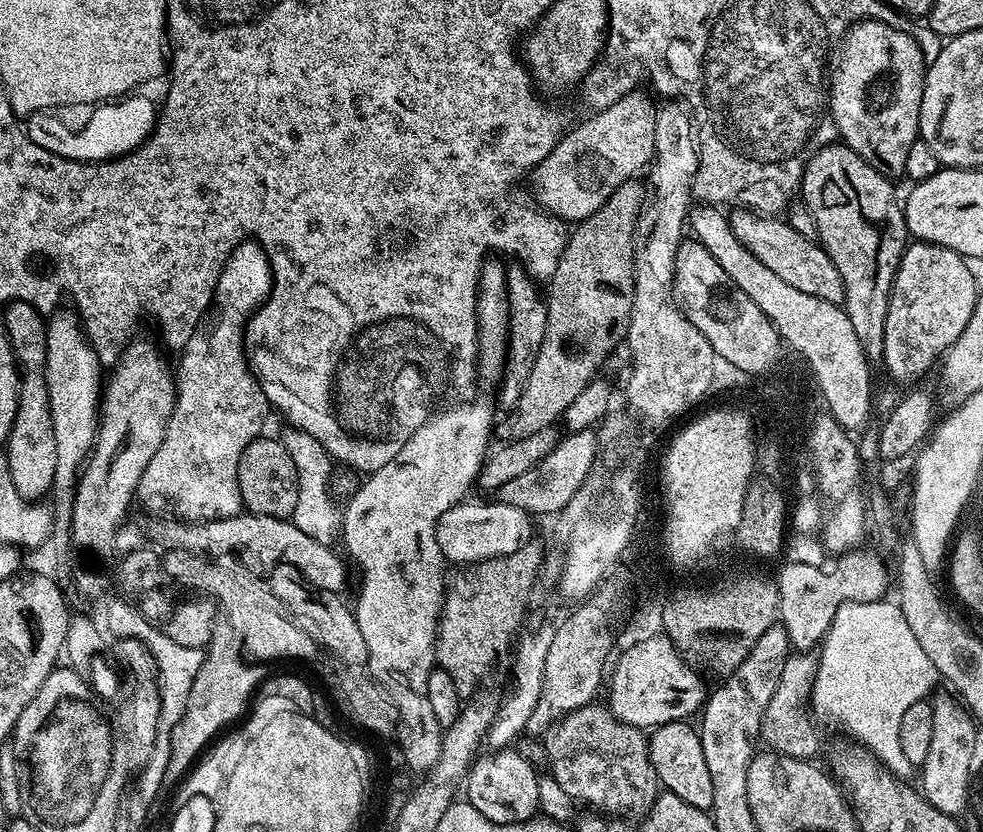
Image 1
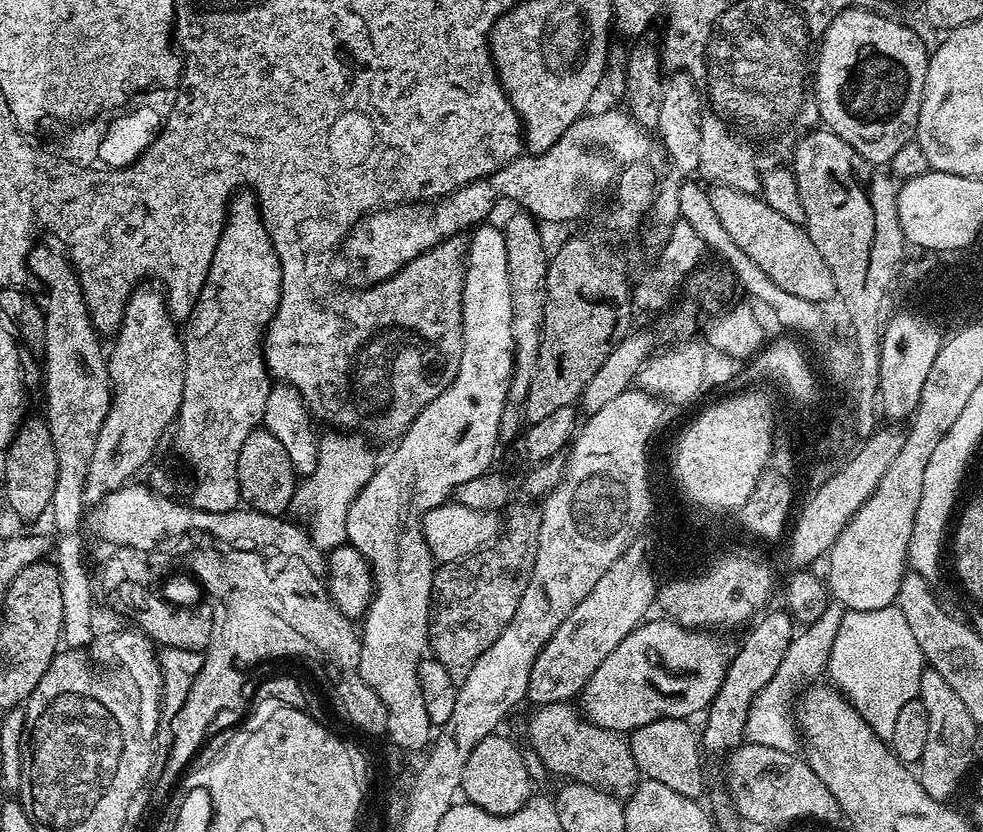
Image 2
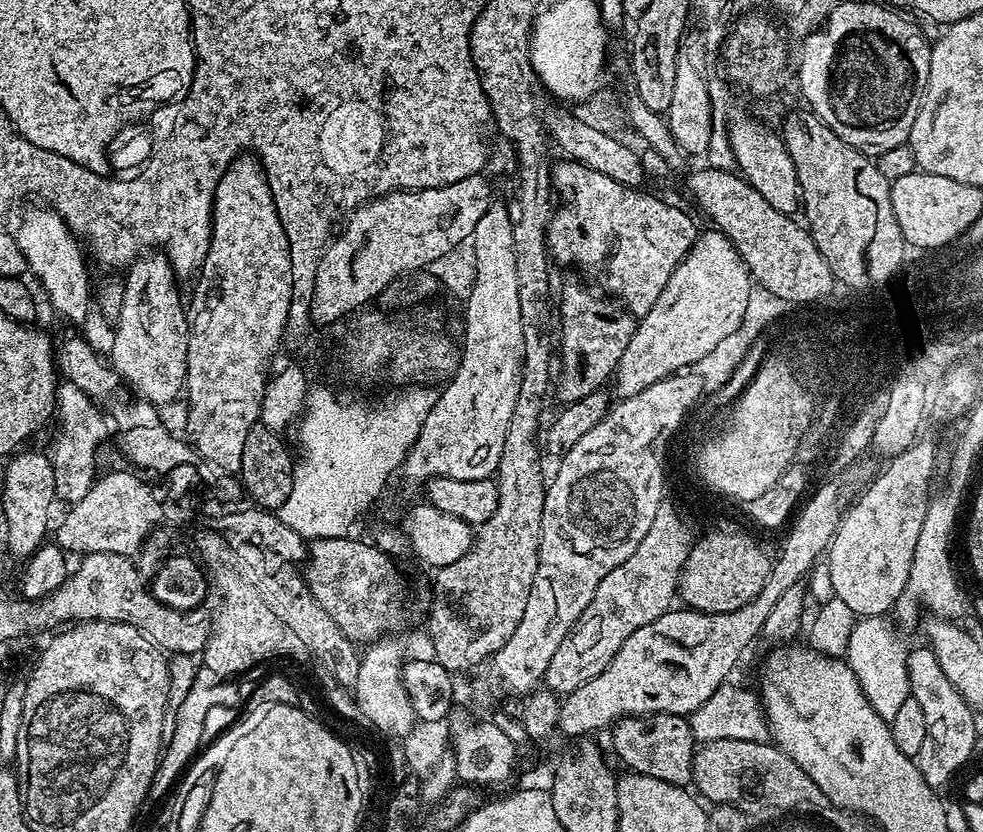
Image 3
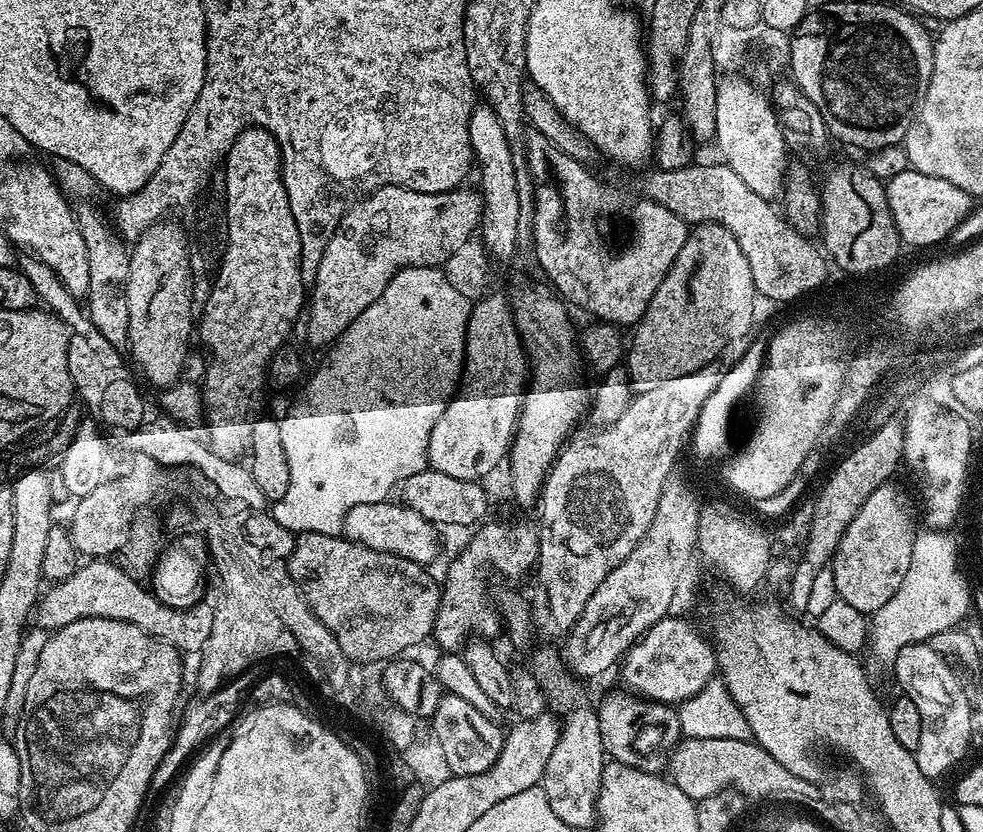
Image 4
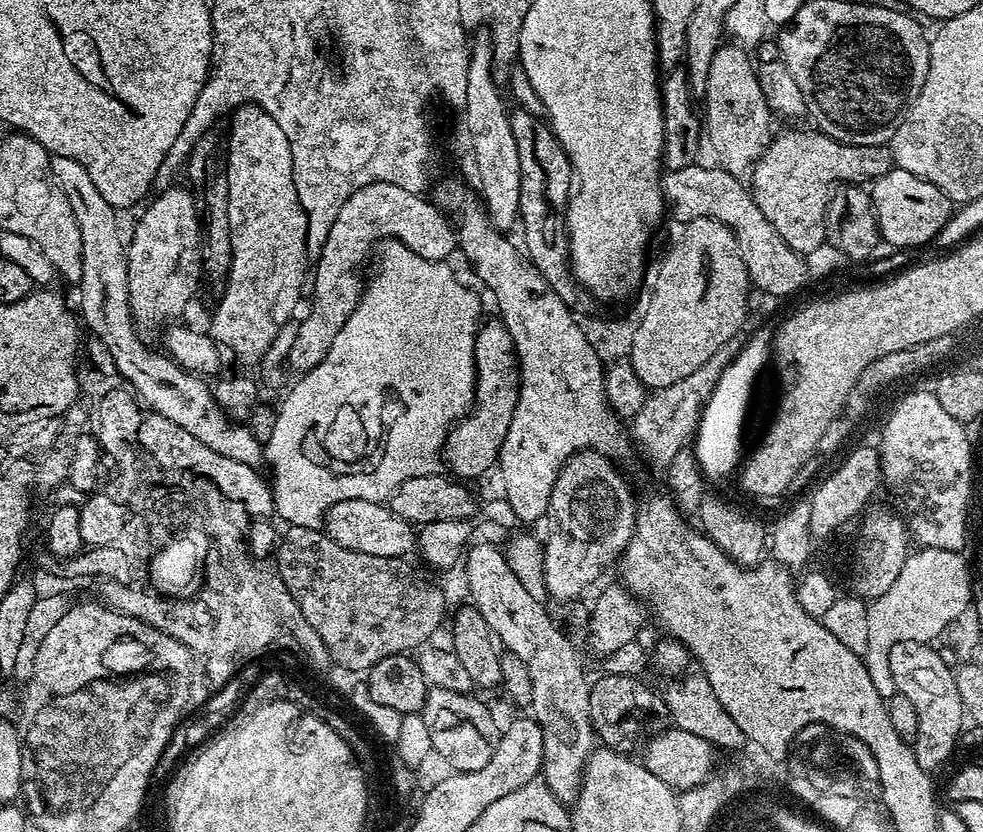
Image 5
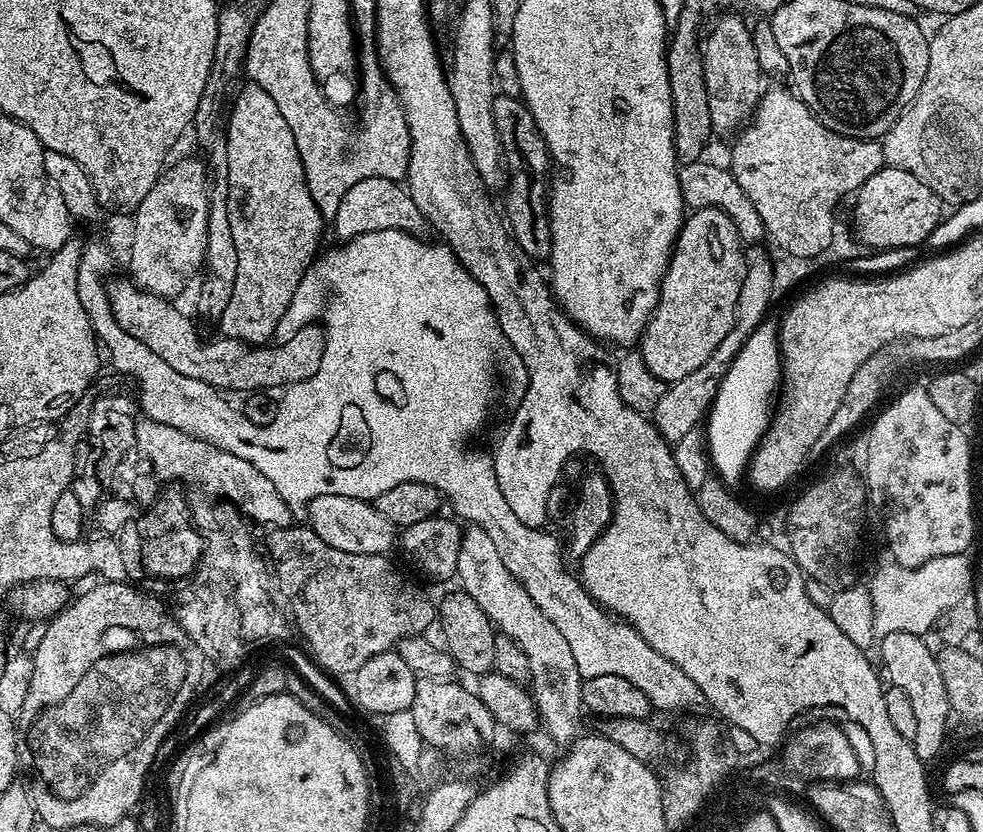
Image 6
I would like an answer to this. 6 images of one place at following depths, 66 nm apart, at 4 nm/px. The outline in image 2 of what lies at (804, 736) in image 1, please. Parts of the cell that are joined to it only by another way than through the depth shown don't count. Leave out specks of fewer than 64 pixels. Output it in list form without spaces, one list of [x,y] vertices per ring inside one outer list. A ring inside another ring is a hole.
[[[829,603],[813,624],[801,627],[793,635],[790,646],[786,650],[786,658],[782,658],[778,666],[778,674],[770,678],[770,682],[750,706],[750,714],[746,718],[744,731],[747,743],[771,746],[773,750],[794,753],[801,751],[800,729],[794,719],[794,701],[803,693],[806,682],[817,681],[825,675],[830,650],[834,650],[834,638],[838,638],[838,626],[842,626],[844,613],[843,607],[839,608],[838,605]]]

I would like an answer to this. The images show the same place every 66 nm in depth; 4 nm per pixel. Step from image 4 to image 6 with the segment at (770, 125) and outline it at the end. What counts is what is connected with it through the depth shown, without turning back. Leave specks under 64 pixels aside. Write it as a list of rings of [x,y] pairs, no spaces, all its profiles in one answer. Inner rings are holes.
[[[732,14],[723,15],[726,17],[717,22],[702,46],[703,76],[706,78],[711,124],[717,133],[739,129],[755,112],[764,88],[764,73],[757,62],[751,27],[740,17],[728,15]]]

